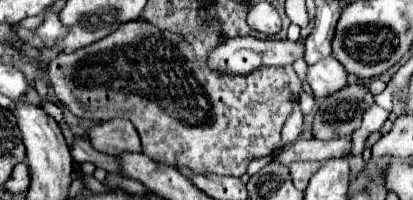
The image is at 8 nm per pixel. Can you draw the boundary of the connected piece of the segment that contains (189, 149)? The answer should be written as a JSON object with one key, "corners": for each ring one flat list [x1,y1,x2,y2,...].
{"corners":[[127,21,123,23,117,31,113,31,111,35,83,47,83,49,77,49,73,53,59,53,55,59,49,61,47,65,47,75,49,75,49,81,53,85,53,91,59,99,59,103,63,107,67,107,71,113,75,113,77,117,85,117,85,119,113,119,113,117,125,117,129,119,135,129,139,131,139,137,141,137,141,143,143,143,143,153,149,155,153,161,157,163,167,163,167,165,183,165,183,167,189,167,191,171,199,171,199,173,215,173,215,175,233,175,233,177,241,177,243,173,247,173,247,165,251,159,255,157,265,157,269,155,281,141,281,127,285,123,285,119,289,117,291,109,293,109,293,103,299,99,299,93,301,93,301,81,297,77,297,73,293,71,291,65,287,67,261,67,259,71,253,71,251,75,219,75,219,71,211,71,211,67,207,67,207,55,209,51,213,51,215,47,219,47,219,43,225,43,225,35,223,35,223,29,219,27,217,21,207,21,203,29,199,31,193,31,191,35,175,35,175,33,169,33,169,31,161,31,157,27,153,27,151,23,147,21]]}

